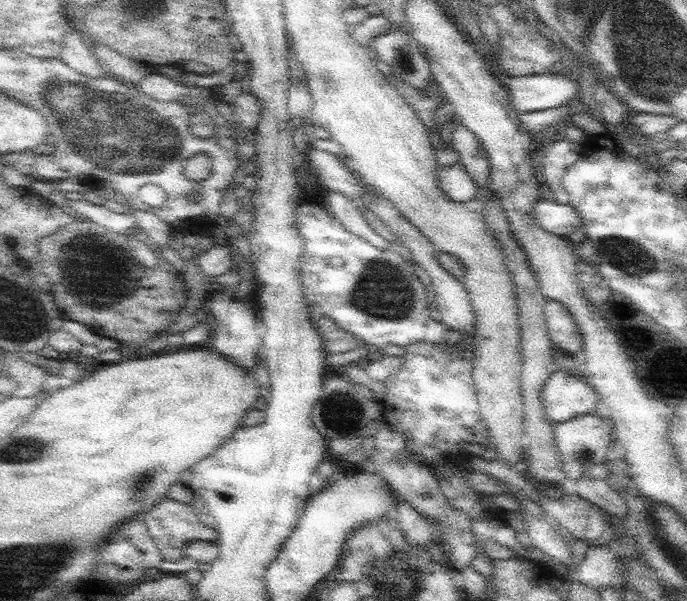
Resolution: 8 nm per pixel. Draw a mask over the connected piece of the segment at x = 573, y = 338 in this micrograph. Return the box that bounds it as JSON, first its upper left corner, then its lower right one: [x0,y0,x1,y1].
[544,299,583,356]

